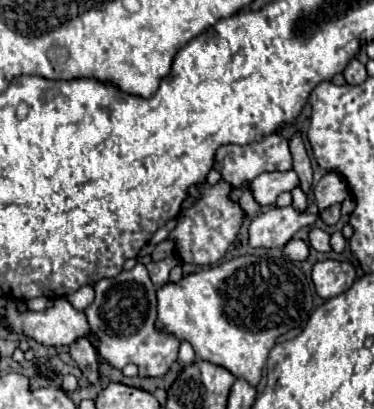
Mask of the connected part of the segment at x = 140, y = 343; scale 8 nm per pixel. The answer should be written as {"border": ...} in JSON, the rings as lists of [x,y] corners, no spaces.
{"border":[[[142,263],[120,275],[100,279],[94,287],[96,297],[84,309],[90,325],[90,335],[96,337],[96,351],[112,367],[122,369],[128,363],[136,363],[140,377],[162,377],[178,359],[180,341],[176,335],[160,331],[156,327],[156,287]]]}

